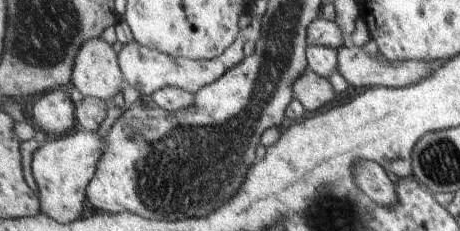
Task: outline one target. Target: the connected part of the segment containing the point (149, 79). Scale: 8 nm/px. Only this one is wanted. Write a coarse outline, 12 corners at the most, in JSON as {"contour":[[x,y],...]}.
{"contour":[[241,35],[220,59],[191,60],[133,40],[119,52],[142,99],[162,87],[196,94],[245,60]]}

